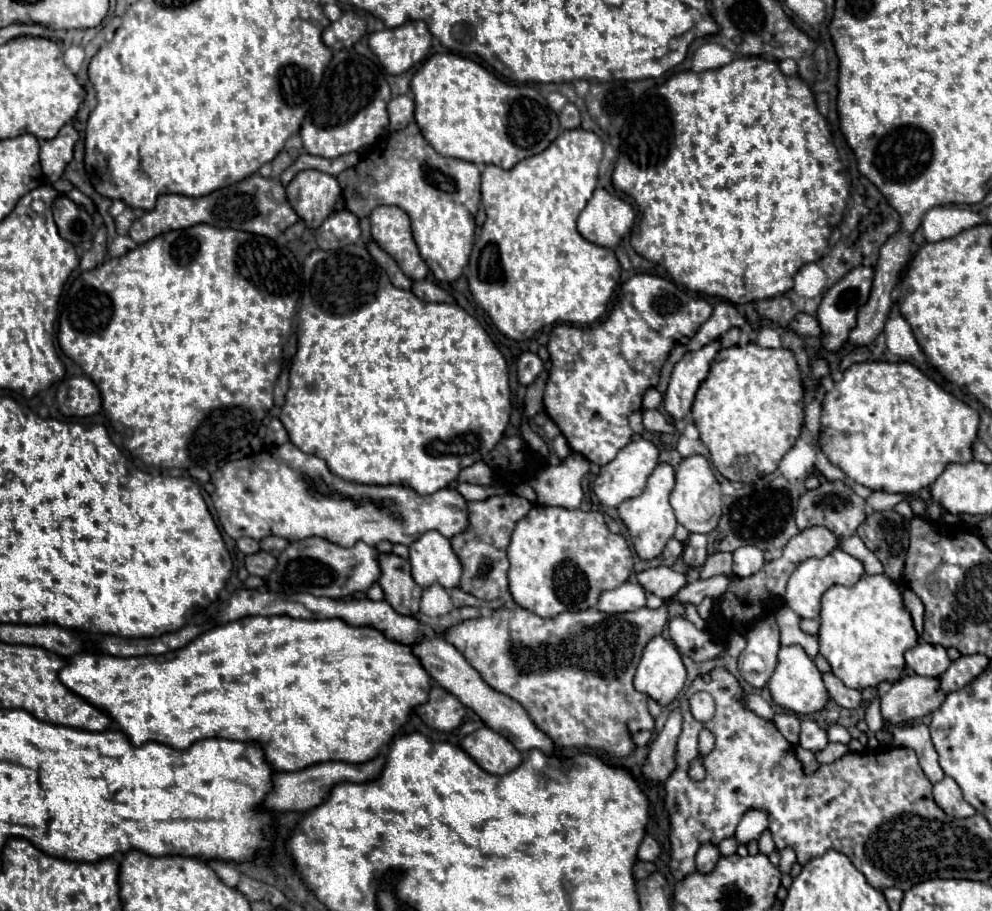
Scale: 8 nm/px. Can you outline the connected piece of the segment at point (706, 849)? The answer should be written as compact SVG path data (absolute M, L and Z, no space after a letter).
M711 842L701 844L701 848L697 850L697 870L707 874L709 870L713 870L719 856L721 856L721 852L719 852L719 848L715 844L711 844Z

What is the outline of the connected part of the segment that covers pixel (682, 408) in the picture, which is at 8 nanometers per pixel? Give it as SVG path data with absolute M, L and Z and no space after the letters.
M713 340L705 344L701 350L687 352L673 370L667 394L665 394L665 408L673 420L681 420L693 404L695 392L699 384L709 374L709 366L715 354L721 350L721 342Z

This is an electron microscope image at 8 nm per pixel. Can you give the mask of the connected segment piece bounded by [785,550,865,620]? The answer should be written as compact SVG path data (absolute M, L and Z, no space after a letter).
M833 550L831 554L827 554L825 558L809 558L805 562L801 562L795 572L789 576L787 582L787 594L785 594L785 604L797 612L801 618L819 618L819 602L821 596L827 588L841 584L841 586L855 586L859 582L859 578L865 574L863 570L863 562L853 558L851 554L843 552L843 550Z

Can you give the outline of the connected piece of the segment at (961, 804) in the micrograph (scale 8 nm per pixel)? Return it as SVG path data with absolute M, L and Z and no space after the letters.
M945 776L941 782L933 786L933 798L935 804L953 818L969 818L975 814L975 808L963 800L961 788L949 776Z

